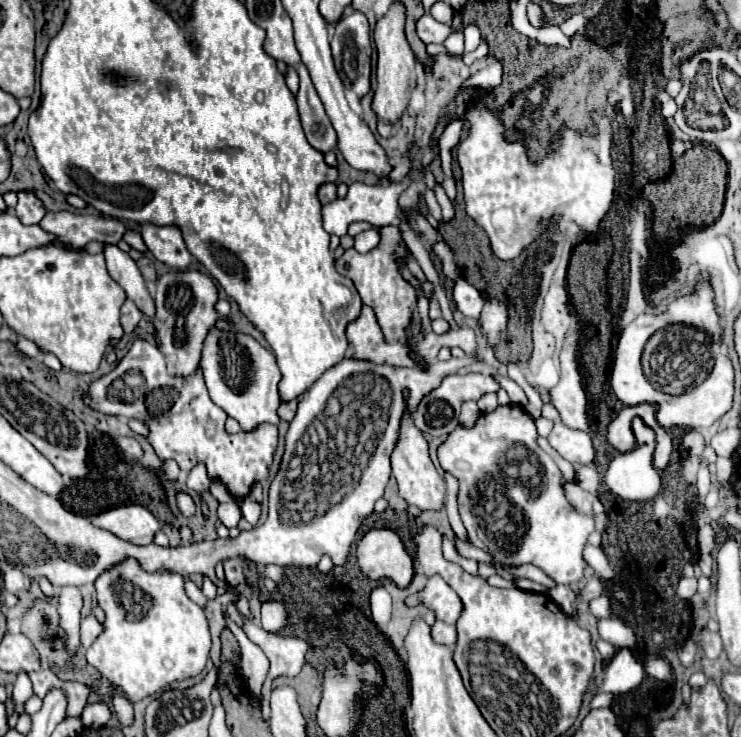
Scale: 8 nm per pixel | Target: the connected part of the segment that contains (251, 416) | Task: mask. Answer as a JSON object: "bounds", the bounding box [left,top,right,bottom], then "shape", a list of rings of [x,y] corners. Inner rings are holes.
{"bounds":[199,326,281,432],"shape":[[[213,326],[211,332],[207,332],[207,338],[203,342],[199,368],[203,372],[211,400],[217,406],[221,406],[227,412],[227,416],[235,418],[241,424],[243,432],[251,432],[259,424],[265,424],[265,422],[274,425],[281,422],[277,415],[277,408],[281,404],[279,394],[277,394],[277,384],[281,380],[281,372],[277,368],[275,354],[271,350],[263,348],[253,336],[237,332],[237,330],[221,330],[221,328]],[[241,362],[245,362],[245,366]],[[237,364],[239,364],[239,368],[243,366],[249,370],[249,378],[245,378],[245,388],[241,394],[235,392],[227,384],[227,368],[237,366]]]}

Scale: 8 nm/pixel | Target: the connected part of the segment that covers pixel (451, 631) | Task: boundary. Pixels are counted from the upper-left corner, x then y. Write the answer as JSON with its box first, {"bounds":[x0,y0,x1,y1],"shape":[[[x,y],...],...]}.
{"bounds":[431,620,457,646],"shape":[[[437,620],[431,628],[431,634],[433,634],[435,642],[445,644],[445,646],[455,646],[455,640],[457,640],[455,626],[449,626],[449,624],[443,624],[441,620]]]}

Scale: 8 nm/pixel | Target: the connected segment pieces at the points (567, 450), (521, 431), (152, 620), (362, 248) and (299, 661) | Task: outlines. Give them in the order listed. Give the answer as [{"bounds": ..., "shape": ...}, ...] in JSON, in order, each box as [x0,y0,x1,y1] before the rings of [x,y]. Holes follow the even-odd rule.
[{"bounds":[549,420,595,464],"shape":[[[561,420],[555,422],[549,434],[549,444],[571,464],[591,464],[595,458],[591,436],[565,426]]]},{"bounds":[437,404,595,584],"shape":[[[509,404],[509,406],[499,406],[495,412],[481,414],[479,420],[477,420],[477,424],[475,424],[473,428],[457,426],[457,428],[449,434],[449,438],[439,446],[439,452],[437,452],[437,454],[439,454],[441,468],[447,470],[447,472],[451,472],[451,474],[459,480],[459,484],[461,484],[461,488],[459,488],[459,514],[461,514],[461,520],[463,520],[463,524],[465,524],[469,542],[471,542],[473,546],[477,546],[477,548],[489,552],[489,554],[497,560],[497,566],[521,566],[521,564],[533,564],[533,566],[545,570],[557,584],[573,584],[573,582],[579,582],[579,580],[583,578],[583,570],[587,568],[587,562],[585,562],[585,558],[583,558],[583,548],[585,548],[585,544],[587,544],[589,534],[595,532],[595,522],[593,522],[591,516],[579,514],[579,512],[569,504],[569,500],[565,498],[565,490],[563,490],[563,476],[561,476],[557,464],[551,460],[551,456],[545,454],[545,452],[537,446],[537,436],[539,436],[539,434],[537,434],[537,428],[535,428],[533,418],[531,418],[521,406],[511,406],[511,404]],[[515,446],[525,446],[527,450],[531,450],[529,466],[523,468],[523,472],[521,472],[519,464],[515,464],[515,458],[513,458],[513,456],[507,456],[509,450],[513,450]]]},{"bounds":[87,560,211,702],"shape":[[[123,560],[115,564],[113,568],[105,570],[97,580],[97,602],[105,612],[105,630],[97,636],[95,644],[89,646],[87,650],[87,662],[99,670],[105,678],[109,678],[117,688],[123,690],[123,694],[131,702],[139,702],[145,696],[155,694],[163,686],[177,682],[177,680],[187,680],[203,672],[207,660],[209,660],[209,650],[211,650],[211,634],[209,634],[209,622],[201,606],[197,606],[189,596],[185,594],[185,578],[173,572],[145,572],[137,560]],[[129,590],[141,590],[145,596],[151,598],[151,606],[143,608],[139,606],[139,614],[129,608],[129,600],[125,594]]]},{"bounds":[355,230,379,252],"shape":[[[367,230],[367,232],[361,232],[355,236],[355,250],[357,252],[369,252],[371,248],[377,248],[379,246],[379,234],[375,230]]]},{"bounds":[241,616,309,721],"shape":[[[241,616],[241,628],[243,628],[245,636],[265,652],[265,656],[271,664],[261,691],[262,717],[269,721],[273,680],[279,676],[287,676],[287,678],[297,676],[305,664],[305,654],[309,650],[309,644],[295,636],[279,636],[279,634],[267,632],[267,630],[259,630],[259,626],[249,622],[245,616]]]}]

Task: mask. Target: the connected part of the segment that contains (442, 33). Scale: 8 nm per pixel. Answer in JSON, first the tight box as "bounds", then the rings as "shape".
{"bounds":[417,14,453,44],"shape":[[[425,14],[423,18],[417,20],[417,34],[425,44],[431,42],[445,42],[445,38],[449,34],[453,34],[453,26],[451,24],[441,24],[437,22],[431,14]]]}

